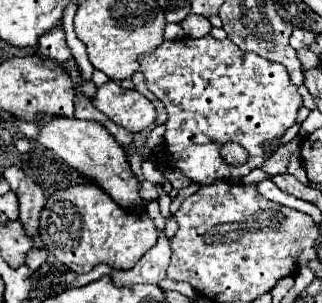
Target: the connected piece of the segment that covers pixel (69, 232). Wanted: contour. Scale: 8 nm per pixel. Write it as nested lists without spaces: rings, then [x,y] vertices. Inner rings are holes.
[[[96,183],[72,185],[68,189],[62,189],[62,191],[56,191],[54,195],[50,195],[50,199],[40,215],[40,231],[38,233],[40,233],[40,239],[46,245],[46,249],[60,263],[64,263],[68,269],[72,269],[76,273],[88,273],[92,267],[96,267],[100,263],[108,263],[114,269],[132,269],[138,263],[138,259],[156,243],[156,237],[158,237],[156,225],[154,225],[152,217],[148,217],[146,211],[142,211],[142,209],[128,211],[128,209],[120,207]]]

